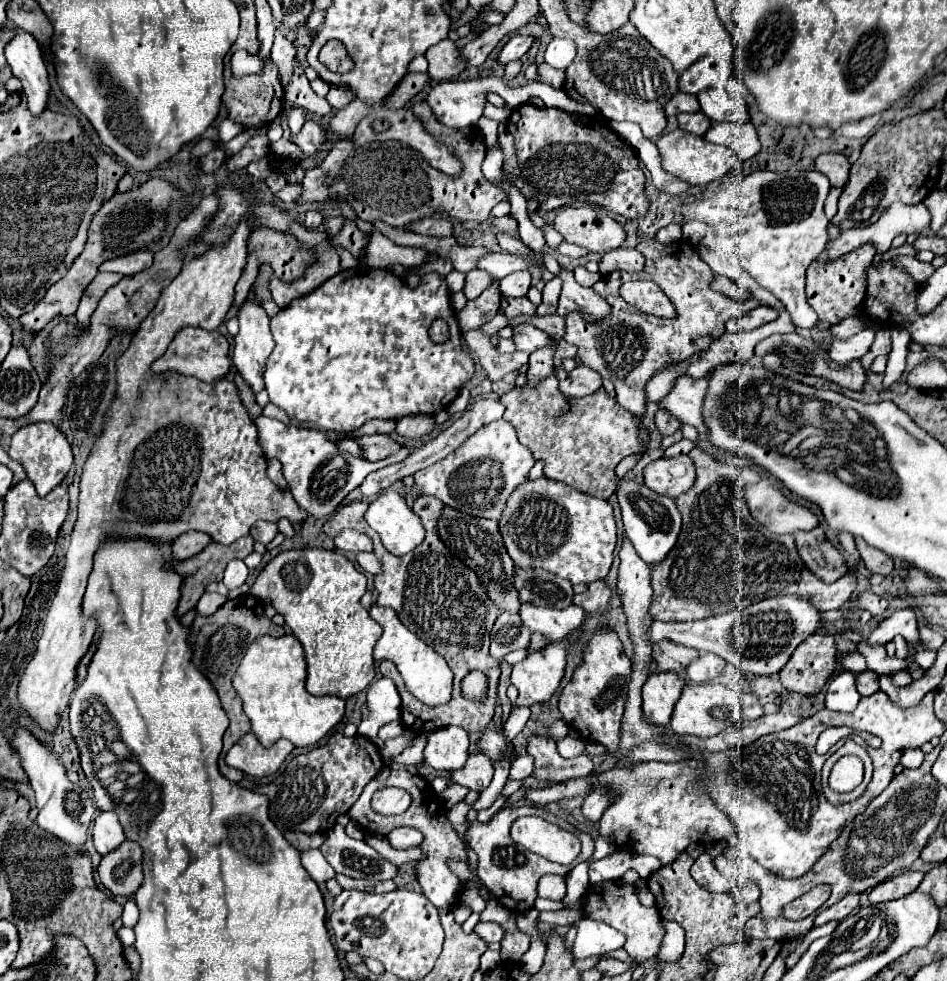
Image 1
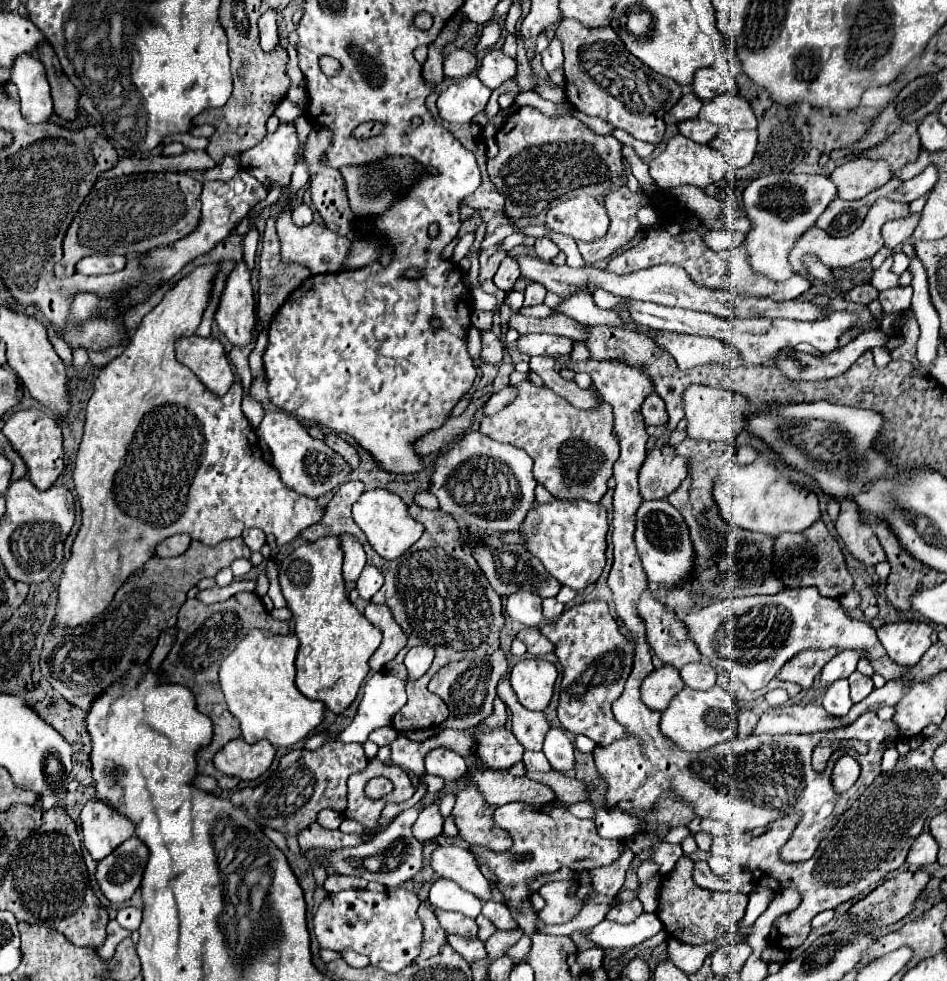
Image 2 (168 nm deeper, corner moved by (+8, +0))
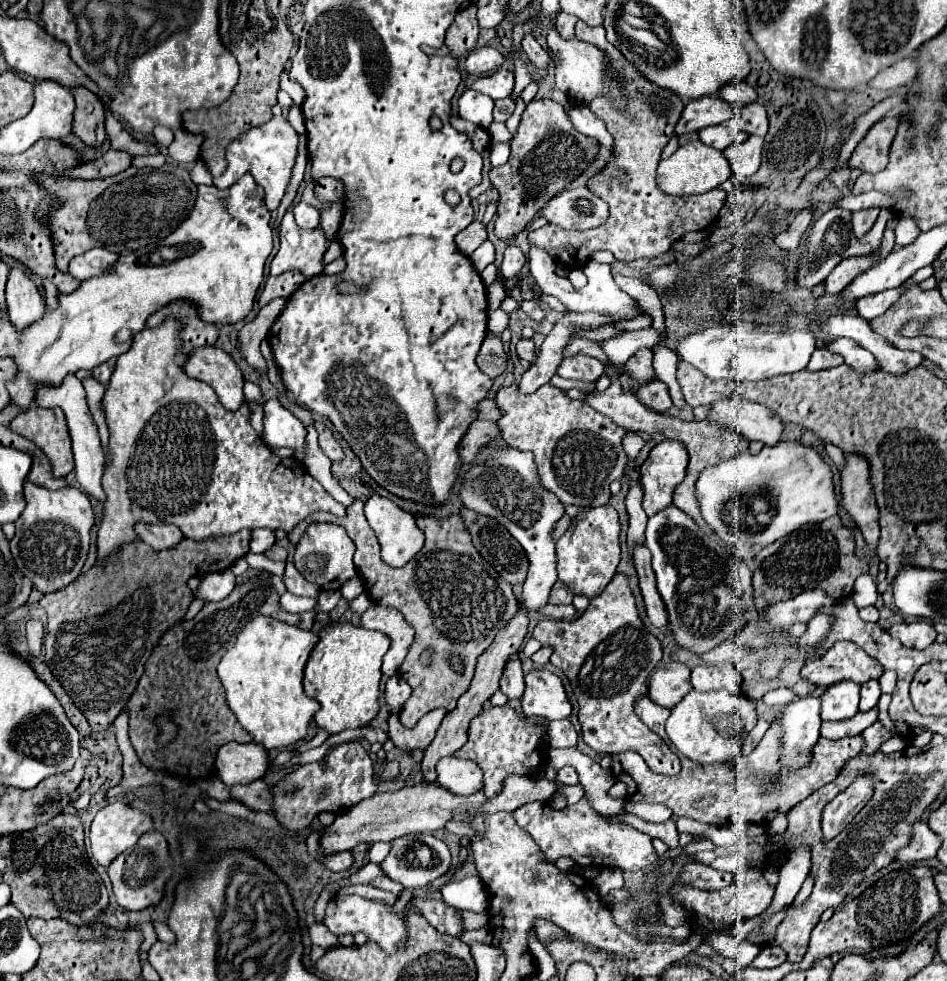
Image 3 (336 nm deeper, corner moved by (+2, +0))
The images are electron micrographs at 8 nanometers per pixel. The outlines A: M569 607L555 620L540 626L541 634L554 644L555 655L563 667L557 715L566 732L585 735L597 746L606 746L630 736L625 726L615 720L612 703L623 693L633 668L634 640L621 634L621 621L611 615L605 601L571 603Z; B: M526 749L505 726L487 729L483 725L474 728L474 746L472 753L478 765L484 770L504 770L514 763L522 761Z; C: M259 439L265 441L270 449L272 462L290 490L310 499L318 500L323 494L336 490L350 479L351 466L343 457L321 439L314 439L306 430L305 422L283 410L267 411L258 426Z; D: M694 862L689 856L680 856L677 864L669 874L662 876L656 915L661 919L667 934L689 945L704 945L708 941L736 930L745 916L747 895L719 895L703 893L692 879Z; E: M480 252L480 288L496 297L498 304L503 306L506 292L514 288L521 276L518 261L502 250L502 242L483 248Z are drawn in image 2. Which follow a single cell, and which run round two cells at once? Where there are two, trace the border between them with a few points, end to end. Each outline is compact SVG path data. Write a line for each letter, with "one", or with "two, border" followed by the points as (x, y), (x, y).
A: one
B: one
C: one
D: one
E: two, border (506, 254), (493, 275), (494, 284), (505, 292)

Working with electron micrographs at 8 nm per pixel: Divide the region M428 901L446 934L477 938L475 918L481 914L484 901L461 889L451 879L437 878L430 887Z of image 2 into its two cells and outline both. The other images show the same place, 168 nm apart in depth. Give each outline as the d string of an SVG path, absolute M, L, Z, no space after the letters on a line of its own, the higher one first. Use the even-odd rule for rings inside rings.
M437 878L430 889L428 901L438 909L459 912L470 919L481 914L484 901L461 889L451 879Z
M433 906L437 921L446 934L455 934L467 938L477 938L479 927L475 919L470 919L459 912L446 911Z

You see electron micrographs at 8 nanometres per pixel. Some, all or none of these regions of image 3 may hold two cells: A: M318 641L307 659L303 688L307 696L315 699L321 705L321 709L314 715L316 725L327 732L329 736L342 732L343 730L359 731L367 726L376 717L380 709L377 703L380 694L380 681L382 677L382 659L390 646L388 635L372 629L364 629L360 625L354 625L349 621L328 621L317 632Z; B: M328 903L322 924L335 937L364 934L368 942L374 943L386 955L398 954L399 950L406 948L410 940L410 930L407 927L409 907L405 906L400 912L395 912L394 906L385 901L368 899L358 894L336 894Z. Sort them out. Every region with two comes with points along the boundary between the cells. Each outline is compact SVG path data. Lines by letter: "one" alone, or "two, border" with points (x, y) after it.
A: one
B: one

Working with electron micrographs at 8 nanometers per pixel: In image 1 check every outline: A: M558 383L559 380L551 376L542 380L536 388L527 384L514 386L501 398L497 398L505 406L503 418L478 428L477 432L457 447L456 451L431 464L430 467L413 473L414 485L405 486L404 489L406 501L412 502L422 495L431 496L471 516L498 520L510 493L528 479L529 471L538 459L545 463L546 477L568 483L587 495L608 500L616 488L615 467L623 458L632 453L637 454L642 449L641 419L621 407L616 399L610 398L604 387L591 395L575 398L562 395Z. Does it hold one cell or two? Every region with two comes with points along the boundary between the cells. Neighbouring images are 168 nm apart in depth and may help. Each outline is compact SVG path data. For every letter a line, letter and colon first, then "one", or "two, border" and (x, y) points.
A: two, border (503, 418), (512, 426), (518, 440), (535, 460)

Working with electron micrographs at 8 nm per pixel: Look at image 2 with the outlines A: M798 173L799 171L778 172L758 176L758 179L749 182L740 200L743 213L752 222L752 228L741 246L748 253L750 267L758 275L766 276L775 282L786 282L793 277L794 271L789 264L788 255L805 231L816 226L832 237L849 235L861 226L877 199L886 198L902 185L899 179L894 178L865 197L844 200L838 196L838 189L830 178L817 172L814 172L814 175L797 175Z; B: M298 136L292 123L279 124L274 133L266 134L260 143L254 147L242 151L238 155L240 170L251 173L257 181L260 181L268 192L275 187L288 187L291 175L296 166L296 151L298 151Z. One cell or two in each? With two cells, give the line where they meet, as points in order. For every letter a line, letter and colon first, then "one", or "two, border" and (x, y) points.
A: two, border (839, 197), (835, 198), (824, 209), (816, 219), (815, 225)
B: one

